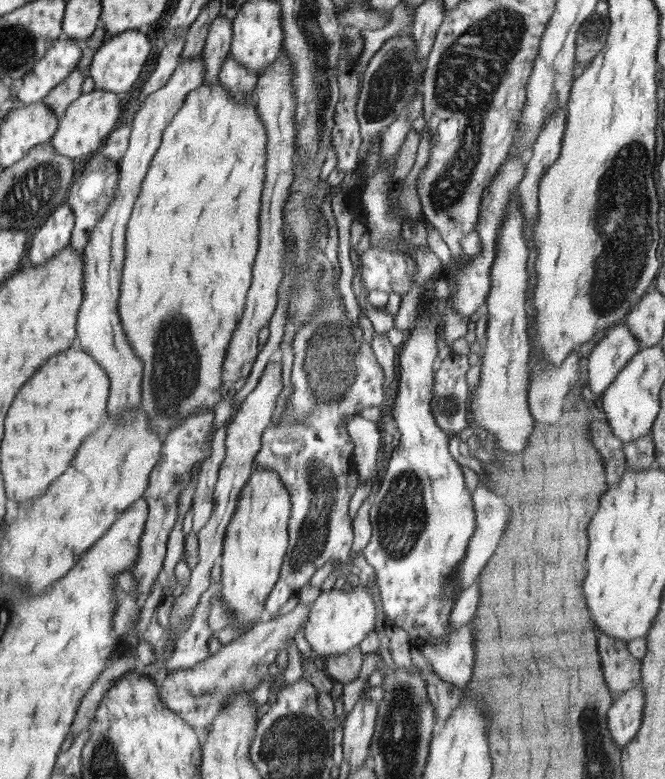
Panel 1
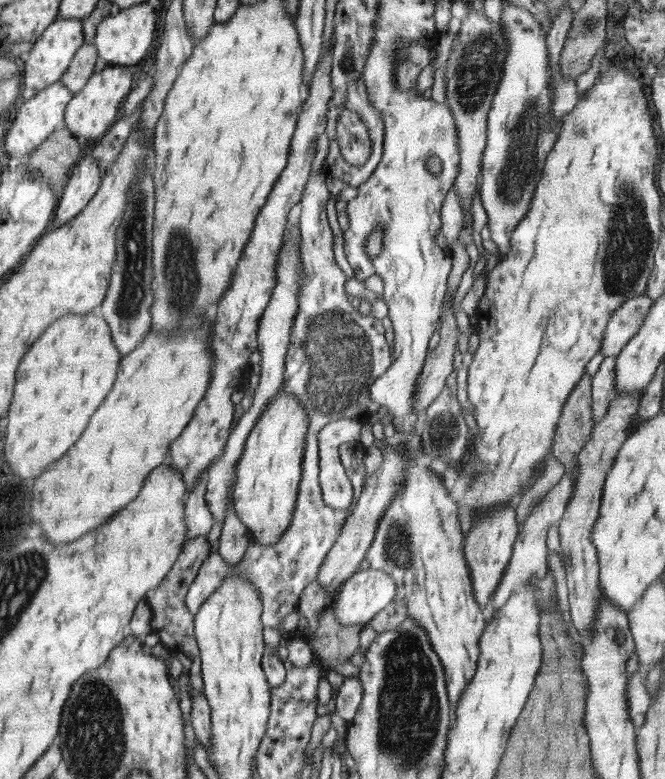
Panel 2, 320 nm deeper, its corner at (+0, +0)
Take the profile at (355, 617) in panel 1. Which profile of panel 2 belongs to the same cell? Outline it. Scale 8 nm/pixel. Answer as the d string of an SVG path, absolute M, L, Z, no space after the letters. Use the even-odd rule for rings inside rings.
M358 570L338 588L333 610L342 624L364 626L392 602L396 591L395 580L386 572Z

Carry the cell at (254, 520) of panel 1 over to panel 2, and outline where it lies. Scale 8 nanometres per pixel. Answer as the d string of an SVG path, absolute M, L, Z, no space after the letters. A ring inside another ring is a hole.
M282 387L268 402L247 436L242 456L235 466L237 479L233 486L233 507L238 518L251 530L254 544L275 545L288 528L297 499L302 474L302 459L307 445L309 414L301 402Z

